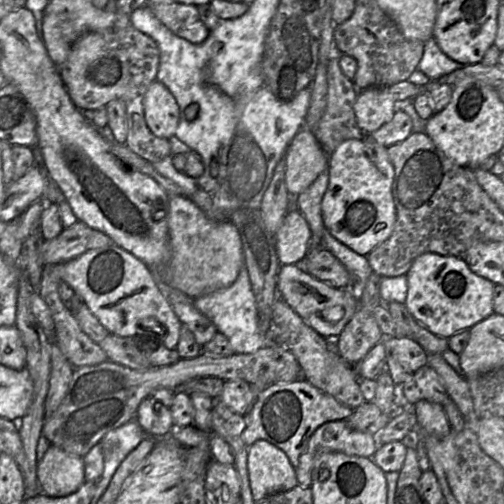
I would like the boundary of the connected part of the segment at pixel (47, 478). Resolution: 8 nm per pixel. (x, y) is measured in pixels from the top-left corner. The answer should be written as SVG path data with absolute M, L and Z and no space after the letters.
M50 445L38 463L37 478L42 494L48 497L68 496L86 481L84 460Z

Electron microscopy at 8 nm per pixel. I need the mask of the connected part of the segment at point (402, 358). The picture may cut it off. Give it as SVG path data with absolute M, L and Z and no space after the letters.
M384 336L386 349L386 369L397 388L403 384L428 362L429 354L411 338Z

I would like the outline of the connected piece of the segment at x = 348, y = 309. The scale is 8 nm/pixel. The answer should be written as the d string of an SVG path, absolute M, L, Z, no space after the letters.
M295 264L281 265L277 279L278 296L326 339L340 335L358 310L358 299L349 289L335 288L301 270Z

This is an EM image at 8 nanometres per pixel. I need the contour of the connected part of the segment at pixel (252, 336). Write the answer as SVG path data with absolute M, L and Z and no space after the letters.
M243 254L243 266L240 269L240 272L239 272L239 275L238 275L237 279L235 280L235 282L232 285L230 285L229 287L226 287L226 288L216 290L214 292L202 295L200 297L197 297L193 301L194 301L194 306L196 307L196 309L198 311L200 311L202 314L204 314L205 316L207 316L214 323L214 325L217 328L217 331L221 332L221 333L223 333L224 335L227 336L234 353L236 353L236 354L253 353L253 352L257 351L258 349L260 349L262 347L265 347L265 346L270 344L270 336L267 337L266 335L262 334L259 330L258 309L257 309L257 306L256 306L256 299L255 299L255 295L253 293L252 285L251 285L251 282L250 282L250 278L249 278L249 272L247 270L247 267L244 264L244 254Z

